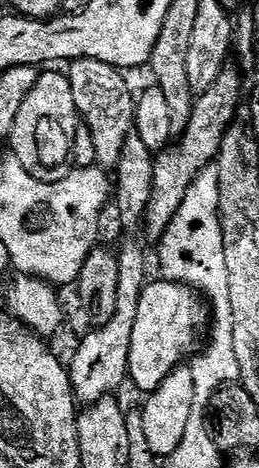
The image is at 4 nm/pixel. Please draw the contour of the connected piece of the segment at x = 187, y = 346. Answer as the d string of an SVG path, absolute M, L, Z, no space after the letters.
M150 281L143 288L139 313L135 315L135 328L131 331L128 381L134 382L144 392L159 389L168 374L176 371L179 367L177 365L194 353L193 345L197 342L197 333L200 332L201 325L204 322L206 325L211 318L206 303L197 291L177 282L156 281Z

